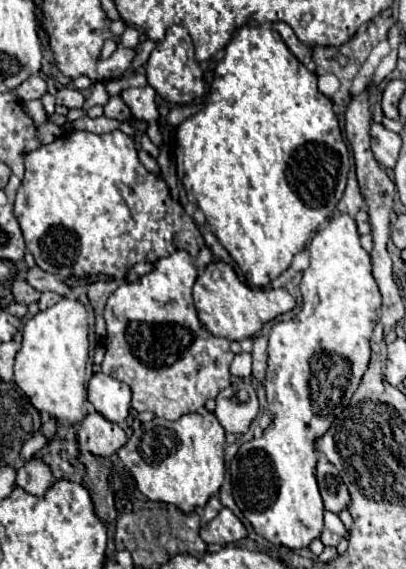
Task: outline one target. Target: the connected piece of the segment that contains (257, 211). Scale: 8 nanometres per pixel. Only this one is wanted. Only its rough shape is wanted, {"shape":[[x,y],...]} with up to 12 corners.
{"shape":[[243,25],[181,179],[247,283],[331,217],[349,151],[273,27]]}

